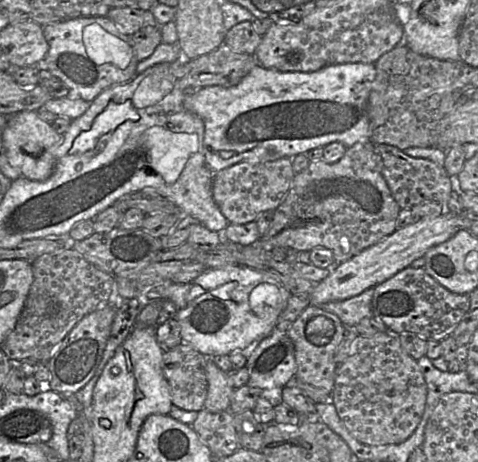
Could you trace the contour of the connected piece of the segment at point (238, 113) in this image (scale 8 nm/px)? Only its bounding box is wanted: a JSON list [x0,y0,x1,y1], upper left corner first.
[184,63,375,173]

